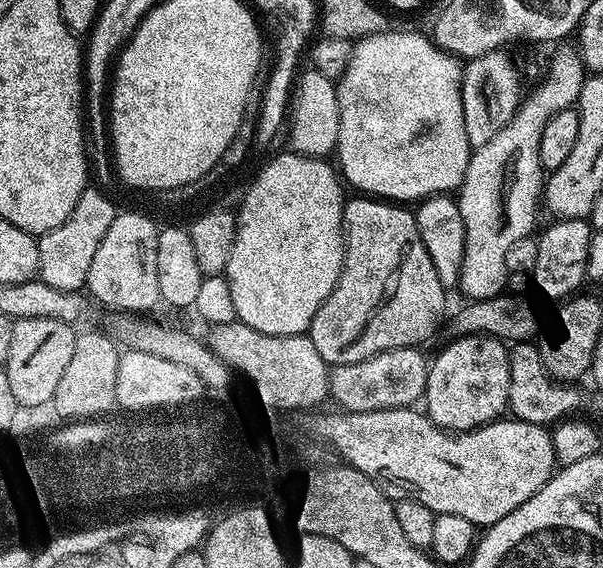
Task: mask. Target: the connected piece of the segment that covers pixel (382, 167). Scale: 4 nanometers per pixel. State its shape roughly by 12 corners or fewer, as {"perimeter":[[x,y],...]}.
{"perimeter":[[428,35],[356,41],[340,175],[389,202],[456,193],[462,61]]}

